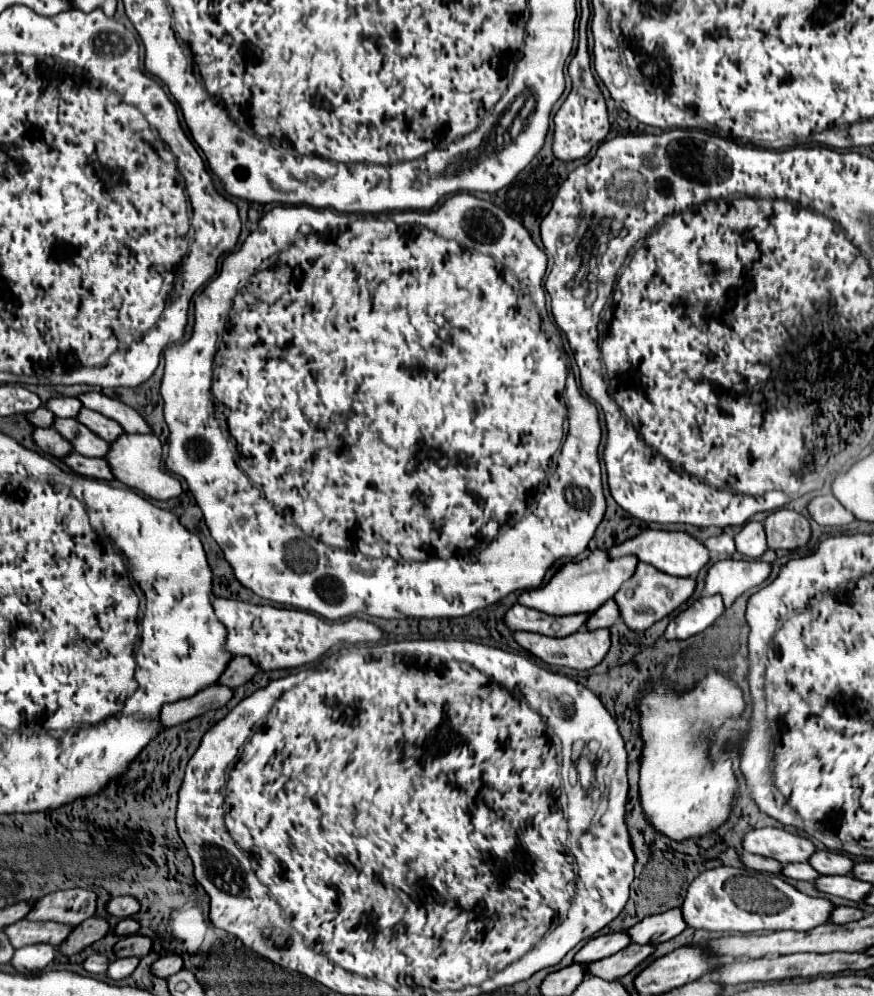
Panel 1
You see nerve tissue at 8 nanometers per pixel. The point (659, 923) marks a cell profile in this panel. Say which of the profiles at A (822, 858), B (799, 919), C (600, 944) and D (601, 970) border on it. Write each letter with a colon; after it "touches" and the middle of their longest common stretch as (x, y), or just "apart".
A: apart
B: touches (682, 917)
C: touches (628, 935)
D: touches (643, 944)

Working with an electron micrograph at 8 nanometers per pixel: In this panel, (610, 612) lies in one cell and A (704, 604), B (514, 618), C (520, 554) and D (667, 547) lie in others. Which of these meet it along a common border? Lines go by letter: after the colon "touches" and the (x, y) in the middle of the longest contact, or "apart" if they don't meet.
A: apart
B: touches (586, 620)
C: apart
D: apart

